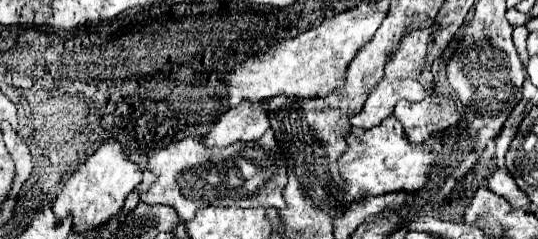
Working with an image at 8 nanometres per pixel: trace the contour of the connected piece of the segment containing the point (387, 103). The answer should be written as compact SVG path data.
M429 29L411 31L411 33L407 33L407 37L403 37L397 43L397 49L389 55L389 61L385 63L385 75L383 75L381 83L375 89L371 89L361 113L351 117L351 125L369 129L369 127L379 125L383 119L387 119L393 113L393 107L399 99L407 99L407 101L413 101L413 103L423 101L423 97L427 93L421 87L421 83L417 81L417 77L419 77L419 73L425 65L425 59L427 59L427 45L429 45Z

